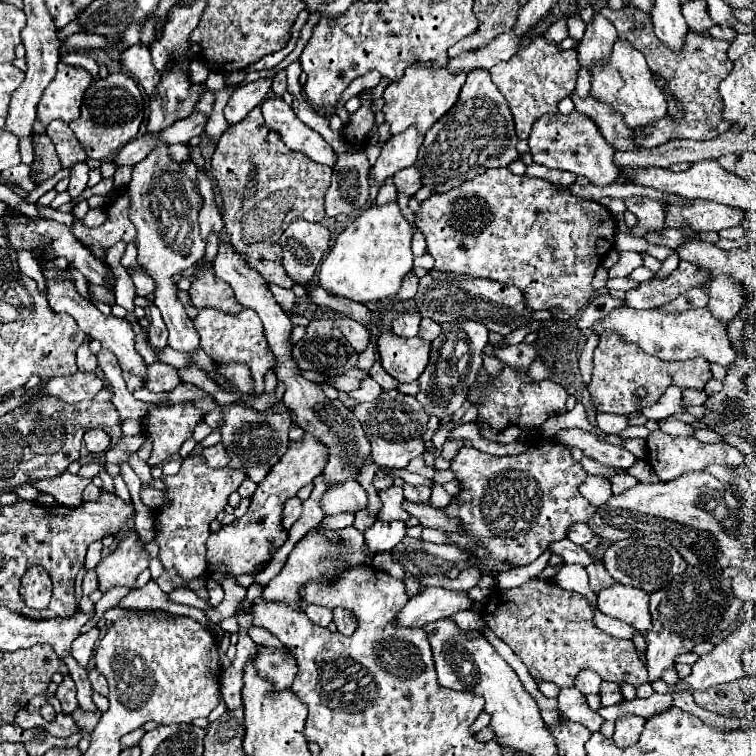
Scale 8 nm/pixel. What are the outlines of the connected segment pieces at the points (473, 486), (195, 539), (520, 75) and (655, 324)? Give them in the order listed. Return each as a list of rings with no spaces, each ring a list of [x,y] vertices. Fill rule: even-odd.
[[[533,433],[533,441],[529,441],[529,453],[517,455],[517,457],[495,457],[481,453],[473,447],[461,447],[459,453],[453,459],[451,469],[457,473],[457,481],[461,483],[463,491],[457,495],[459,503],[447,505],[445,513],[449,517],[459,517],[463,523],[463,529],[457,533],[447,533],[455,545],[465,551],[467,545],[481,545],[489,549],[489,557],[507,563],[507,565],[529,565],[533,563],[549,543],[559,541],[567,535],[569,525],[573,523],[585,523],[595,515],[595,507],[585,501],[583,495],[579,495],[577,487],[587,477],[581,463],[571,457],[571,453],[565,447],[559,447],[555,443],[549,443],[547,439],[541,439],[537,433]]]
[[[191,455],[185,459],[177,475],[163,477],[171,503],[155,511],[155,543],[159,545],[159,559],[165,569],[177,569],[183,579],[195,579],[205,573],[205,541],[209,537],[209,523],[219,511],[223,511],[227,497],[237,491],[245,479],[247,471],[231,467],[213,469],[205,465],[201,455]]]
[[[543,35],[535,37],[527,47],[523,47],[515,57],[507,63],[499,63],[491,69],[493,83],[509,101],[515,132],[519,140],[527,139],[533,123],[545,113],[559,113],[557,103],[567,97],[575,89],[575,79],[579,71],[579,63],[575,59],[575,49],[559,51],[557,45],[547,43]]]
[[[619,307],[619,309],[613,309],[605,319],[597,321],[593,325],[593,331],[597,335],[601,335],[603,331],[617,331],[625,341],[639,345],[643,351],[663,361],[683,361],[683,359],[703,357],[711,363],[731,367],[737,357],[727,335],[727,323],[719,323],[709,309],[663,313],[659,309],[637,311],[631,307]]]

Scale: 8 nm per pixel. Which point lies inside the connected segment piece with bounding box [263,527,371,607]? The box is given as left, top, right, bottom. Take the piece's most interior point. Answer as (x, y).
(317, 555)

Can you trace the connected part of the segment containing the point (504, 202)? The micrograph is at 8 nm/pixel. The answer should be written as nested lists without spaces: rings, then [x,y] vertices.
[[[505,167],[487,169],[483,175],[477,175],[447,193],[437,193],[421,201],[421,209],[415,213],[415,227],[425,235],[427,251],[435,259],[435,269],[513,283],[527,299],[531,311],[559,307],[559,321],[575,317],[591,299],[591,281],[601,259],[615,247],[617,233],[615,217],[607,207],[579,199],[569,189],[549,181],[513,175]]]

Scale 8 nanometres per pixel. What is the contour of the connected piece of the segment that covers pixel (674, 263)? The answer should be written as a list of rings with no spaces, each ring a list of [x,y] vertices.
[[[674,253],[667,257],[663,262],[662,262],[662,267],[661,269],[655,274],[655,276],[659,279],[665,279],[668,276],[672,274],[672,272],[678,267],[679,265],[679,257],[677,253]]]

